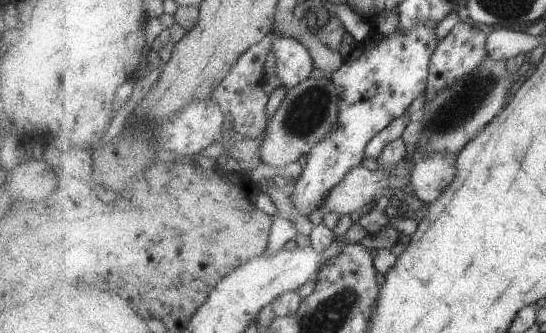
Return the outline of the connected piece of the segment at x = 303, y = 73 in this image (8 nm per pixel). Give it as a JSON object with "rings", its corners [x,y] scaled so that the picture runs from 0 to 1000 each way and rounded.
{"rings":[[[513,105],[502,129],[507,177],[507,225],[524,270],[564,240],[575,216],[575,174],[568,150],[538,111]]]}

